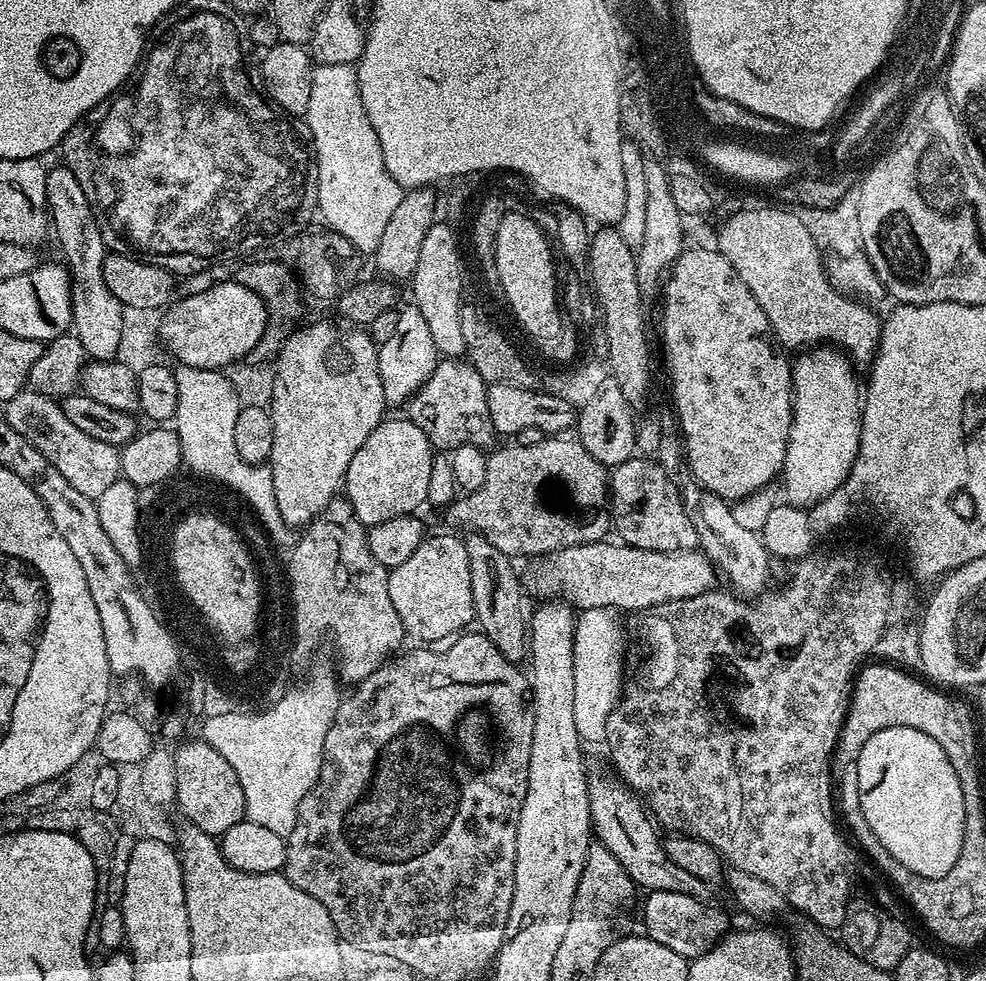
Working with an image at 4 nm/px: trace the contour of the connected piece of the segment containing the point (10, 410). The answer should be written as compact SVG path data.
M25 390L14 394L2 408L6 414L6 422L74 486L86 498L97 500L105 493L116 480L121 479L120 475L120 448L114 444L98 442L98 438L90 438L90 434L78 430L70 418L60 409L59 403L51 396L43 396L31 390Z

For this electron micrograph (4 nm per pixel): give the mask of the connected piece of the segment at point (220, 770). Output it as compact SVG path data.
M202 738L188 740L172 756L176 775L176 803L178 812L185 816L188 824L206 830L206 834L217 838L223 836L230 826L245 819L246 798L242 794L242 782L234 774L234 766L214 750Z

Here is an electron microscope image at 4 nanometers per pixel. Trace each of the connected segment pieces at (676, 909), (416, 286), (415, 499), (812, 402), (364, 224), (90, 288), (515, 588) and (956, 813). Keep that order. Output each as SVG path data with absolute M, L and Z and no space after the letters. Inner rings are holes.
M648 892L643 897L644 928L653 940L653 945L673 952L679 956L695 958L707 952L714 944L720 943L722 937L729 931L728 920L716 908L709 906L703 900L695 900L686 894L673 892Z
M434 222L426 230L426 239L422 241L422 250L418 250L418 266L410 281L412 287L411 303L426 318L430 335L434 337L437 353L444 358L460 358L465 355L466 338L462 338L462 314L460 306L463 296L463 276L459 273L459 260L456 259L455 245L462 242L461 237L454 238L452 229L443 223Z
M407 418L381 420L380 425L370 434L370 438L366 438L366 442L362 442L362 446L358 446L358 454L354 454L354 458L350 458L350 466L344 475L342 492L350 502L356 517L365 526L371 526L390 522L390 518L413 515L420 510L416 508L425 507L433 455L432 443L414 420Z
M832 346L801 353L792 364L792 422L782 482L783 501L793 508L810 508L843 487L860 445L862 398L853 365Z
M316 64L312 69L312 81L310 82L310 102L306 113L306 131L310 137L310 143L314 149L314 183L316 186L316 203L318 205L319 215L324 215L324 220L331 231L342 234L342 238L346 238L346 242L350 242L355 246L357 253L368 254L375 253L378 242L382 242L382 233L386 230L390 218L394 214L394 210L398 207L398 202L402 202L405 189L386 170L386 162L380 153L380 146L376 143L376 131L372 128L370 118L366 114L366 110L362 106L362 98L358 90L358 78L356 70L350 64Z
M57 164L56 167L47 169L46 194L48 196L50 224L54 236L56 232L58 242L62 246L62 252L65 256L63 259L69 271L74 335L82 342L85 355L89 359L113 359L120 342L124 305L118 302L118 298L115 298L114 294L107 289L106 280L103 277L102 266L105 264L108 251L102 238L100 227L97 224L97 218L93 213L93 208L90 206L86 194L83 193L82 186L79 185L78 180L74 177L74 172L63 164Z
M469 531L463 541L470 558L472 611L477 627L508 661L521 663L520 660L528 654L528 618L522 610L522 588L513 561L474 531Z
M894 726L890 730L878 730L858 754L854 762L856 786L854 792L860 796L860 809L878 842L886 846L894 858L906 870L922 878L942 878L954 870L958 854L962 850L963 800L962 786L958 774L946 758L942 746L933 738L922 734L921 730L910 730L906 726Z

